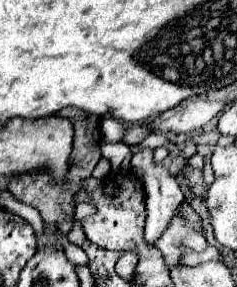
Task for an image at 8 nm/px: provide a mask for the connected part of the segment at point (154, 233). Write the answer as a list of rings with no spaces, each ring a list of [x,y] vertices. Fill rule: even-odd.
[[[143,148],[135,152],[131,158],[133,168],[141,168],[145,172],[143,188],[147,192],[147,224],[145,224],[145,240],[153,248],[161,234],[167,230],[173,214],[183,204],[185,196],[179,188],[179,182],[169,176],[169,172],[153,162],[153,150]]]

